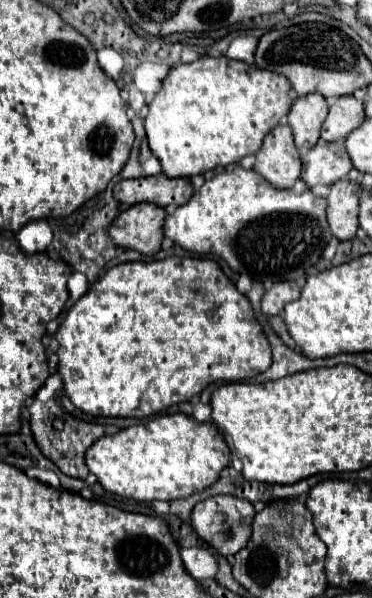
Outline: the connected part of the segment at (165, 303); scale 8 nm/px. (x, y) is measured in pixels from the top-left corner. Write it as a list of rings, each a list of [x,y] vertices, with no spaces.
[[[166,257],[162,261],[130,261],[112,267],[102,279],[98,279],[84,297],[80,297],[64,315],[62,325],[54,333],[60,343],[58,349],[58,373],[64,379],[64,389],[70,401],[84,413],[104,415],[104,417],[148,417],[170,405],[190,401],[200,395],[210,383],[216,381],[244,381],[252,379],[258,373],[266,371],[272,365],[272,349],[264,335],[260,321],[254,315],[254,309],[246,295],[242,295],[236,285],[224,275],[222,267],[212,259],[194,259],[194,257]]]

